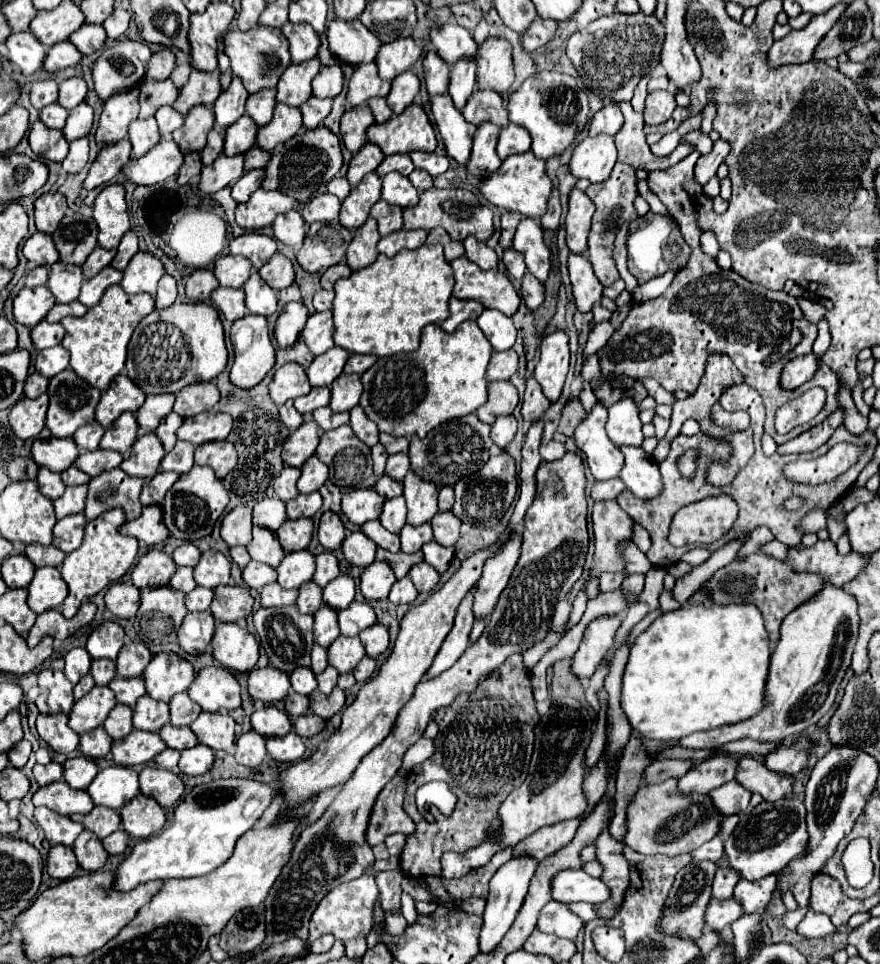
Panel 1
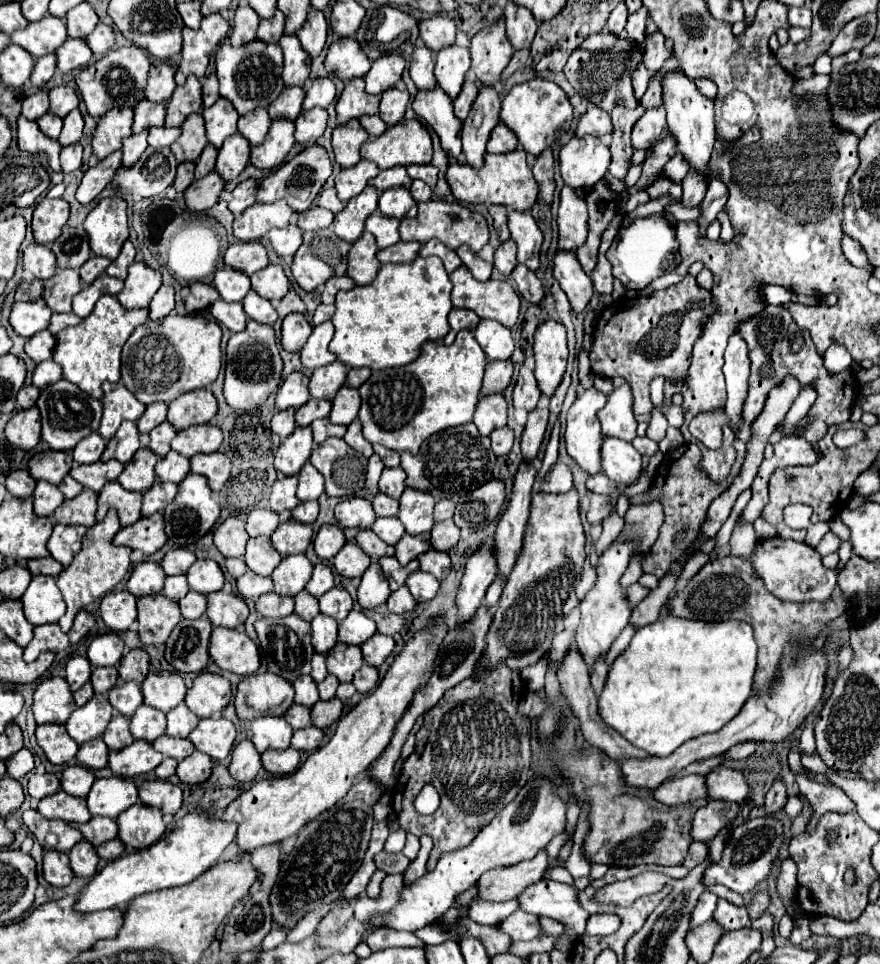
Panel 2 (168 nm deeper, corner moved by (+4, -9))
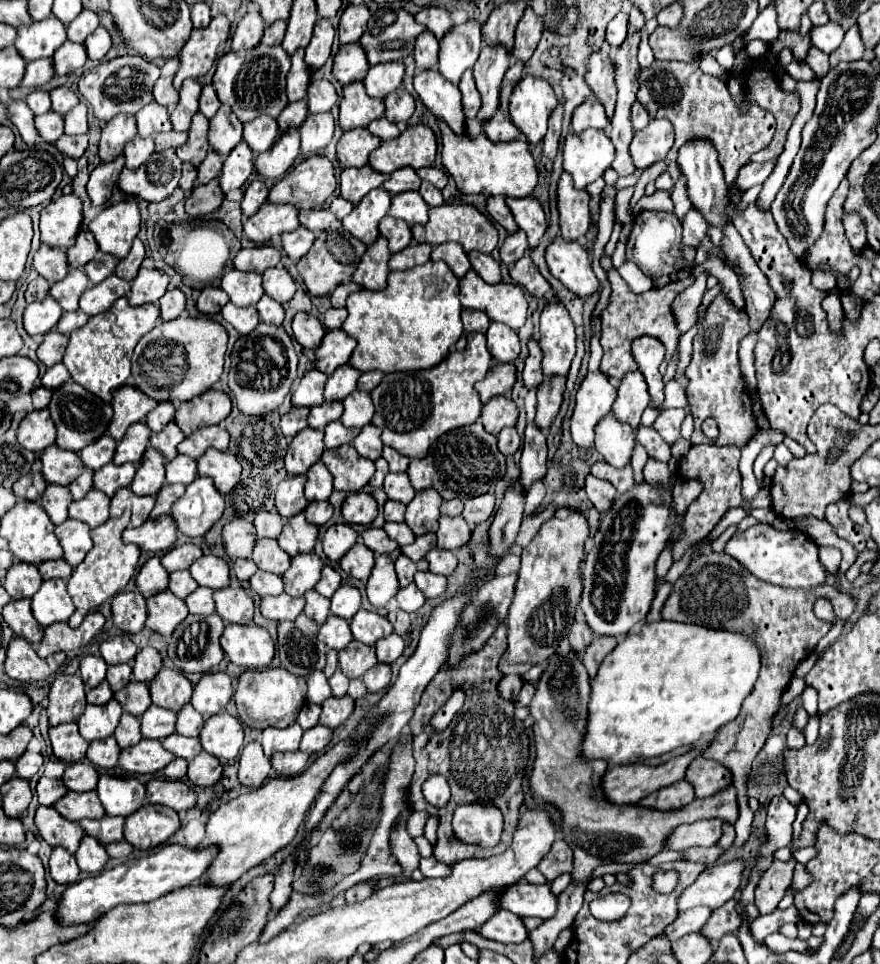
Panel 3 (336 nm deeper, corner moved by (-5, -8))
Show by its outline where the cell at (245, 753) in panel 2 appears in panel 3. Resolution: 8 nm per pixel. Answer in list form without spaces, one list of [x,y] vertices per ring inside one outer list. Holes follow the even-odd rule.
[[[251,741],[243,747],[239,757],[239,781],[247,787],[261,787],[271,769],[269,759],[265,757],[259,743]]]

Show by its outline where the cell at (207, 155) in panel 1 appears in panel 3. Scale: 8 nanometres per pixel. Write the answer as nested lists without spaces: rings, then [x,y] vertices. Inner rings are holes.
[[[209,151],[207,157],[203,159],[203,163],[197,167],[197,171],[199,171],[197,183],[203,185],[203,183],[209,183],[211,179],[217,179],[221,175],[221,169],[223,169],[223,157],[217,155],[215,151]]]

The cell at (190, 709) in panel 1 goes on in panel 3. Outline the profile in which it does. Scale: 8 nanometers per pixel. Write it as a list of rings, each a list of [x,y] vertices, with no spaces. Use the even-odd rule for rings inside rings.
[[[187,703],[179,715],[177,715],[177,733],[187,735],[187,737],[199,737],[199,731],[203,729],[203,715],[193,709],[191,703]]]

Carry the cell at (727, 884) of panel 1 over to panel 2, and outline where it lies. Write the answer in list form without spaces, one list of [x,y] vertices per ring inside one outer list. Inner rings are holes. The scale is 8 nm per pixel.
[[[706,890],[706,892],[700,896],[696,908],[692,910],[692,922],[690,922],[690,926],[694,928],[694,926],[700,926],[700,924],[704,924],[706,920],[710,920],[710,918],[712,918],[712,912],[716,910],[716,904],[718,904],[718,896]]]

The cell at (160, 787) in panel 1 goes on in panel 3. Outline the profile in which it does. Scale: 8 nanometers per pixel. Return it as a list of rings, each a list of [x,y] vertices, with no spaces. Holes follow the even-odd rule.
[[[151,779],[147,783],[147,801],[167,805],[175,811],[191,809],[197,801],[195,791],[183,781],[167,781],[167,779]]]

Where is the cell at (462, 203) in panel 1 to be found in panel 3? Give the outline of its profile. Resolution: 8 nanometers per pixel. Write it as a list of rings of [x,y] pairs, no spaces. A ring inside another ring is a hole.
[[[441,205],[441,207],[429,209],[427,225],[413,225],[413,239],[419,243],[429,243],[433,247],[441,245],[445,241],[455,241],[467,253],[473,249],[477,249],[481,253],[491,253],[497,247],[497,229],[473,205]]]

